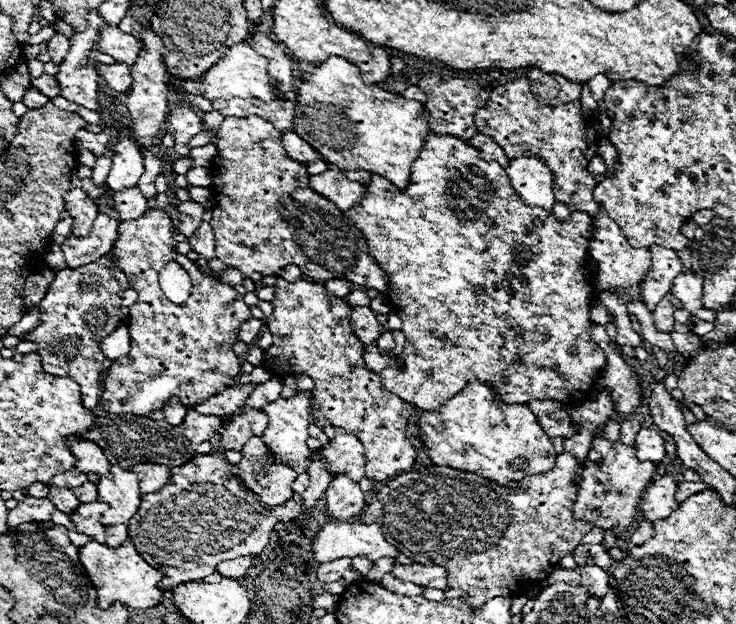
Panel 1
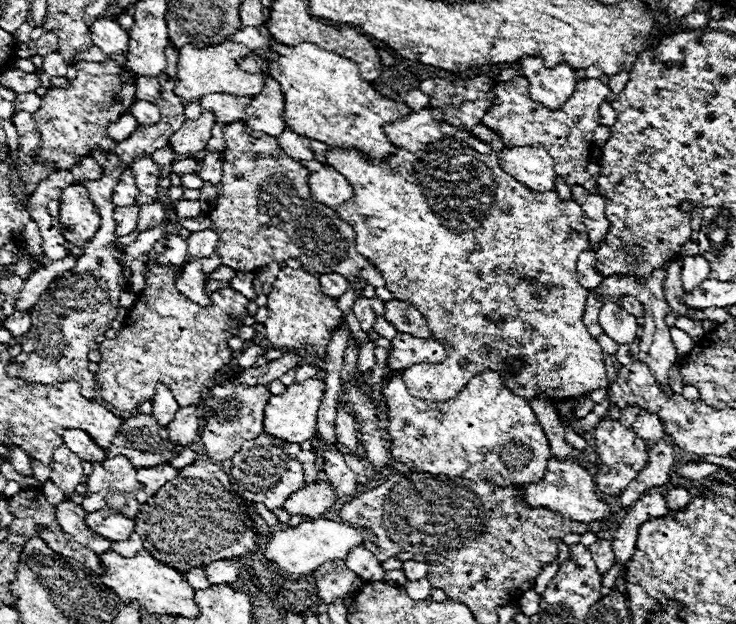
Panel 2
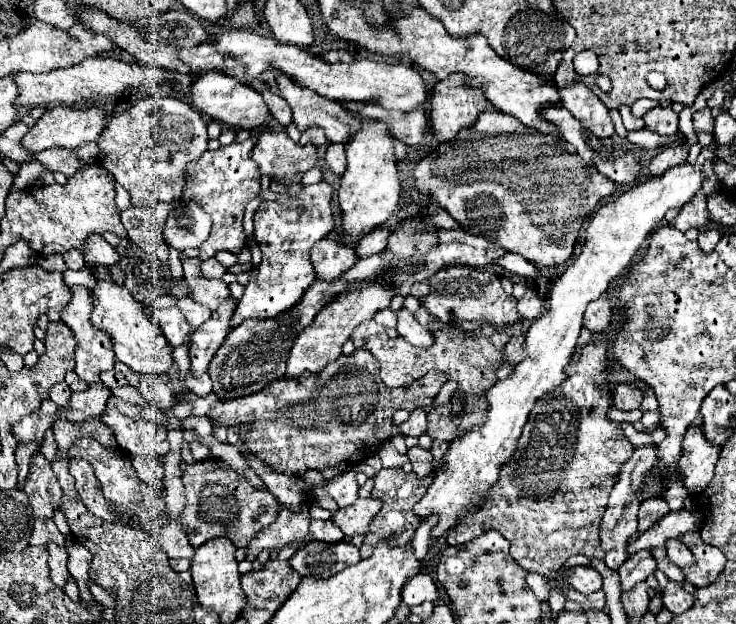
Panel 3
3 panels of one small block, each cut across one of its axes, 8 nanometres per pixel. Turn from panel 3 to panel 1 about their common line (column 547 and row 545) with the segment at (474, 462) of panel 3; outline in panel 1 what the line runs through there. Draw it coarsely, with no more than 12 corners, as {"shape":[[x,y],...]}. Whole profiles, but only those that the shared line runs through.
{"shape":[[328,522],[312,542],[318,562],[396,558],[378,524]]}

